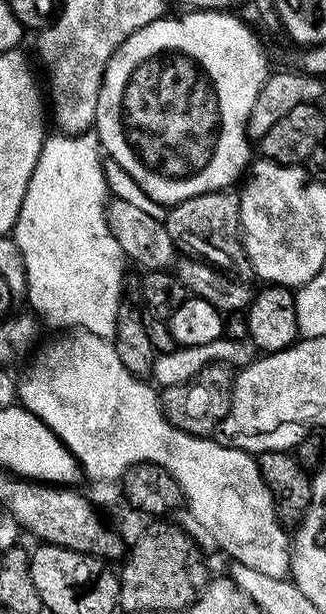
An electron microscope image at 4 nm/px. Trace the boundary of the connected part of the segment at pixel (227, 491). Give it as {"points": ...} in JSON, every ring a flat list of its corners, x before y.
{"points":[[87,330,60,334,63,335,53,339,48,346,40,345,34,351,35,359,33,354,26,363,28,366,24,368,23,375,18,375,17,398,23,409,37,415,63,441,65,448,69,448,69,452,79,462,80,471,86,477,88,474,99,482,107,482,110,478,122,479,123,473,130,466,142,462,157,464,168,470,177,484,181,484,186,509,191,509,190,517,200,522,220,547,223,545,231,550,243,550,242,561,249,566,290,567,293,538,290,533,287,535,288,527,275,509,275,497,261,476,258,461,245,450,238,450,210,437,198,438,186,434,169,424,159,406,156,387,142,378,136,378,129,372,129,368,125,368,125,364,121,364,121,356,117,356,114,341,90,334]]}

